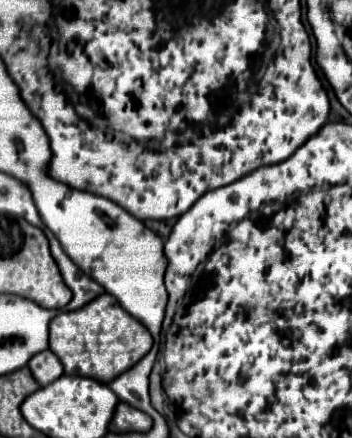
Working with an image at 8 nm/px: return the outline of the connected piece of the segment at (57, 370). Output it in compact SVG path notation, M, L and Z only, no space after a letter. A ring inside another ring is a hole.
M44 350L44 352L38 352L36 356L32 356L30 362L28 362L28 368L32 370L34 378L42 386L54 382L56 378L60 378L64 374L62 364L60 364L60 360L56 358L56 354L52 350Z

